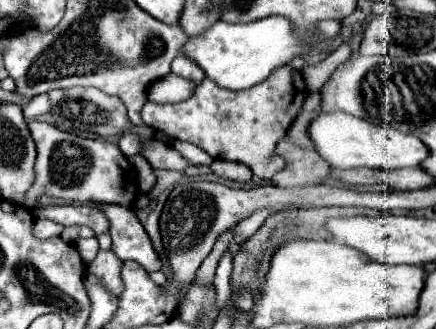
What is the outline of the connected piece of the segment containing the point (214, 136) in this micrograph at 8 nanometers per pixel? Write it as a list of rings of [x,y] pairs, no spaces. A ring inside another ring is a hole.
[[[282,66],[272,72],[268,80],[248,90],[226,90],[204,78],[194,96],[178,104],[146,102],[142,108],[142,120],[146,126],[168,134],[172,140],[184,140],[196,144],[212,158],[242,162],[260,180],[270,180],[280,172],[286,162],[282,156],[274,156],[274,146],[286,136],[288,128],[302,110],[308,96],[308,88],[300,70]],[[290,110],[290,114],[288,114]]]

